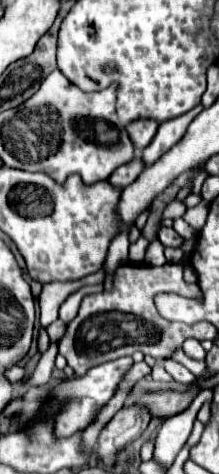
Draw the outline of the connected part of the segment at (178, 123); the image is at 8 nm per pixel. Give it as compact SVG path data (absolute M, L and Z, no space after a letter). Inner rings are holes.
M199 104L199 106L195 106L195 110L189 110L187 114L183 114L183 118L175 118L175 120L163 122L163 124L159 126L153 142L143 150L143 160L145 160L147 164L157 162L171 146L175 146L175 144L183 138L187 126L191 124L191 120L193 120L201 110L203 110L203 106Z

